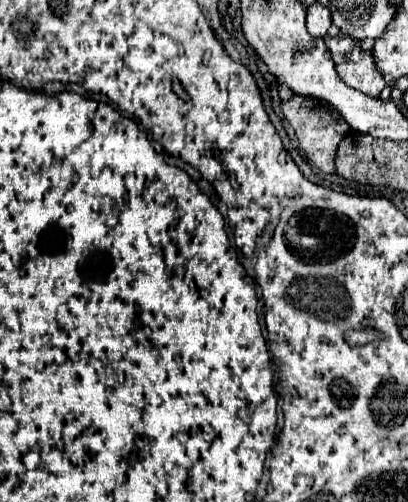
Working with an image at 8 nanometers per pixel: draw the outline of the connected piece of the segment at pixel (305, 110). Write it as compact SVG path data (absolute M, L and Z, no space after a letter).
M295 96L289 102L281 102L281 110L283 110L283 116L289 120L289 124L293 126L295 136L297 136L299 146L305 152L305 156L321 172L331 174L333 172L333 160L335 160L337 144L349 132L349 124L337 114L337 110L333 110L333 106L329 106L327 102L321 102L321 100L313 100L313 98Z

